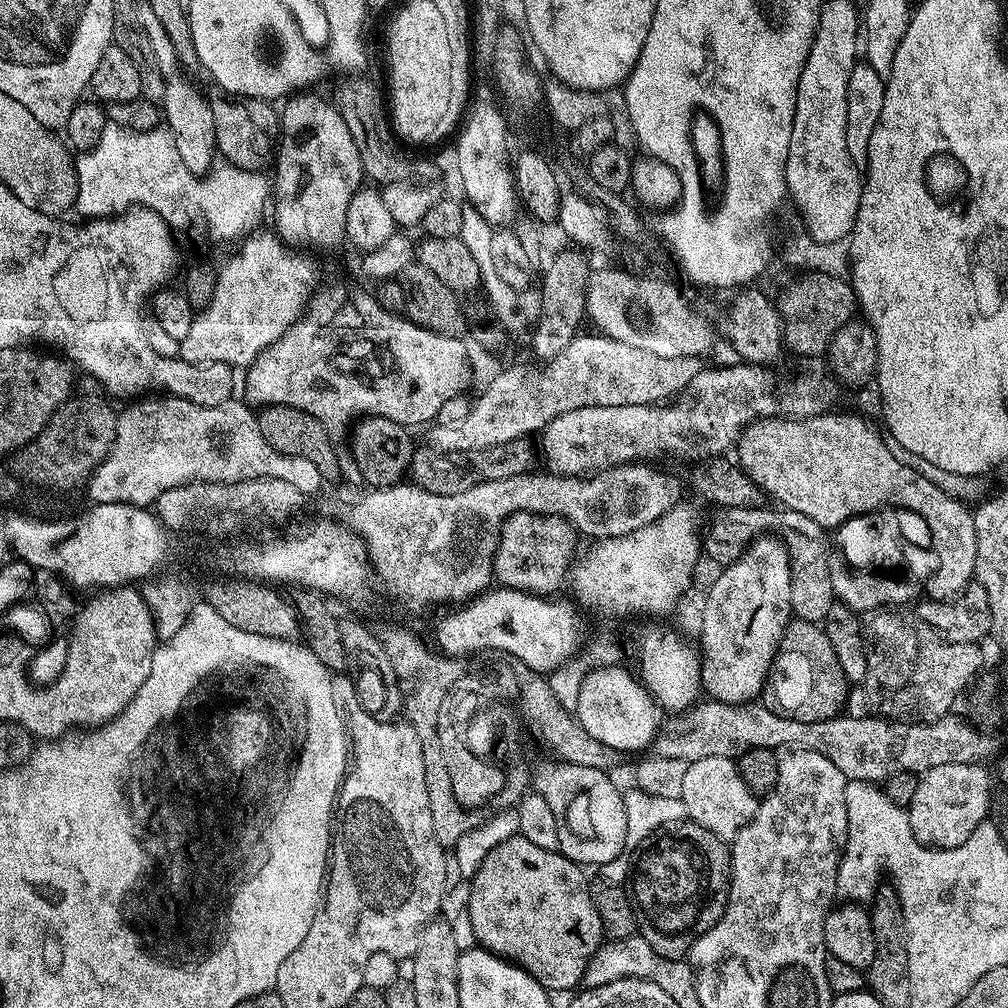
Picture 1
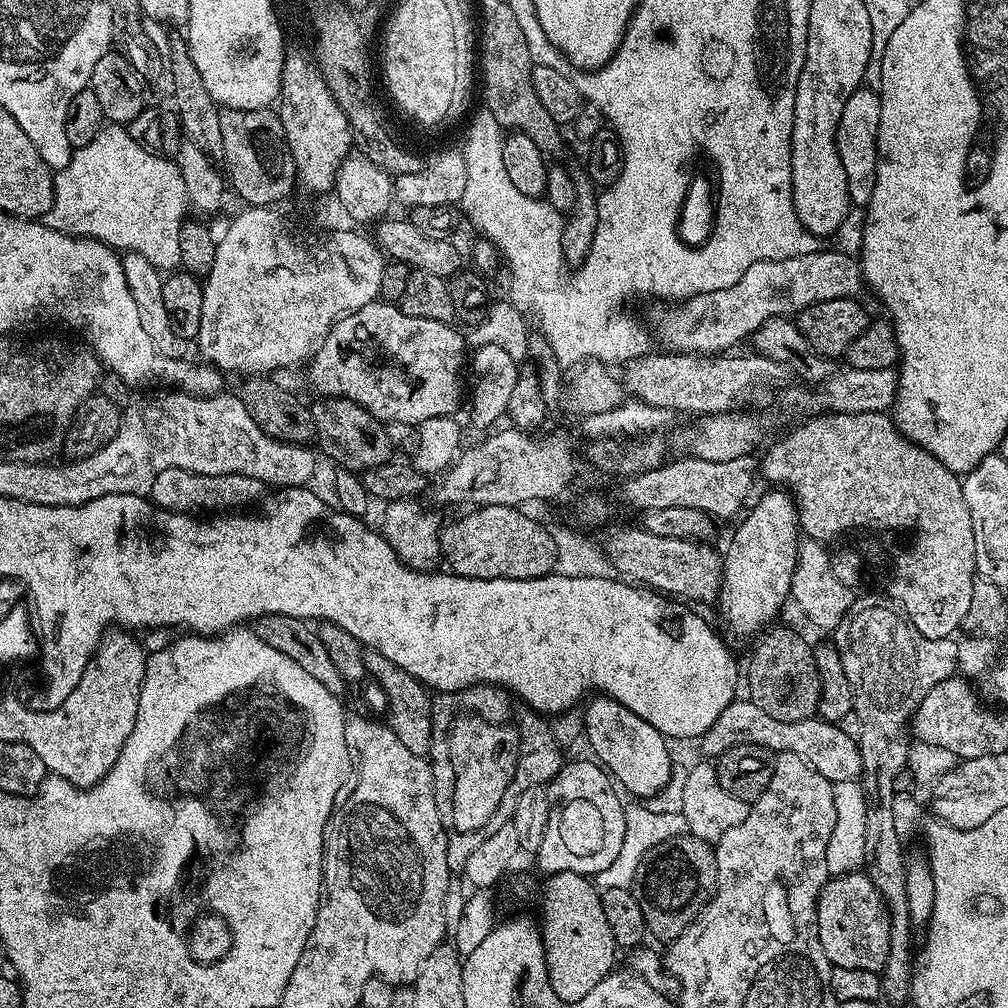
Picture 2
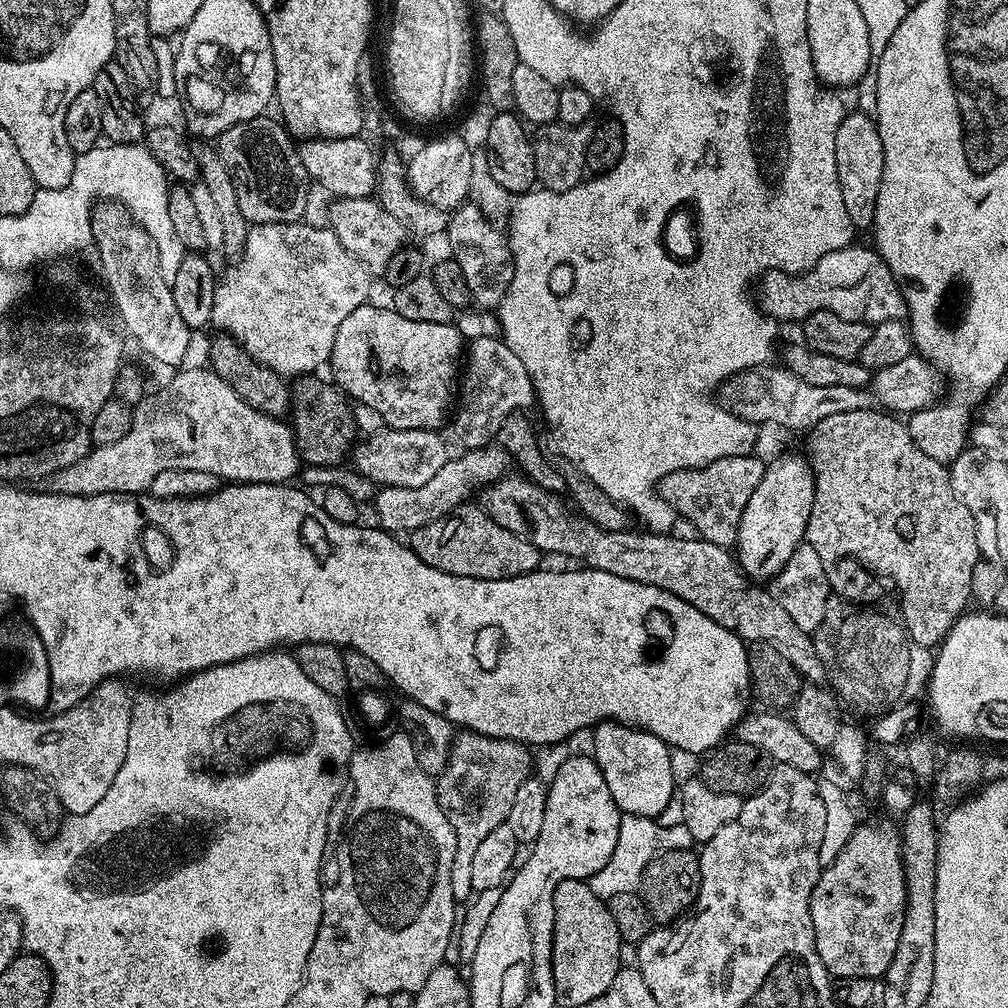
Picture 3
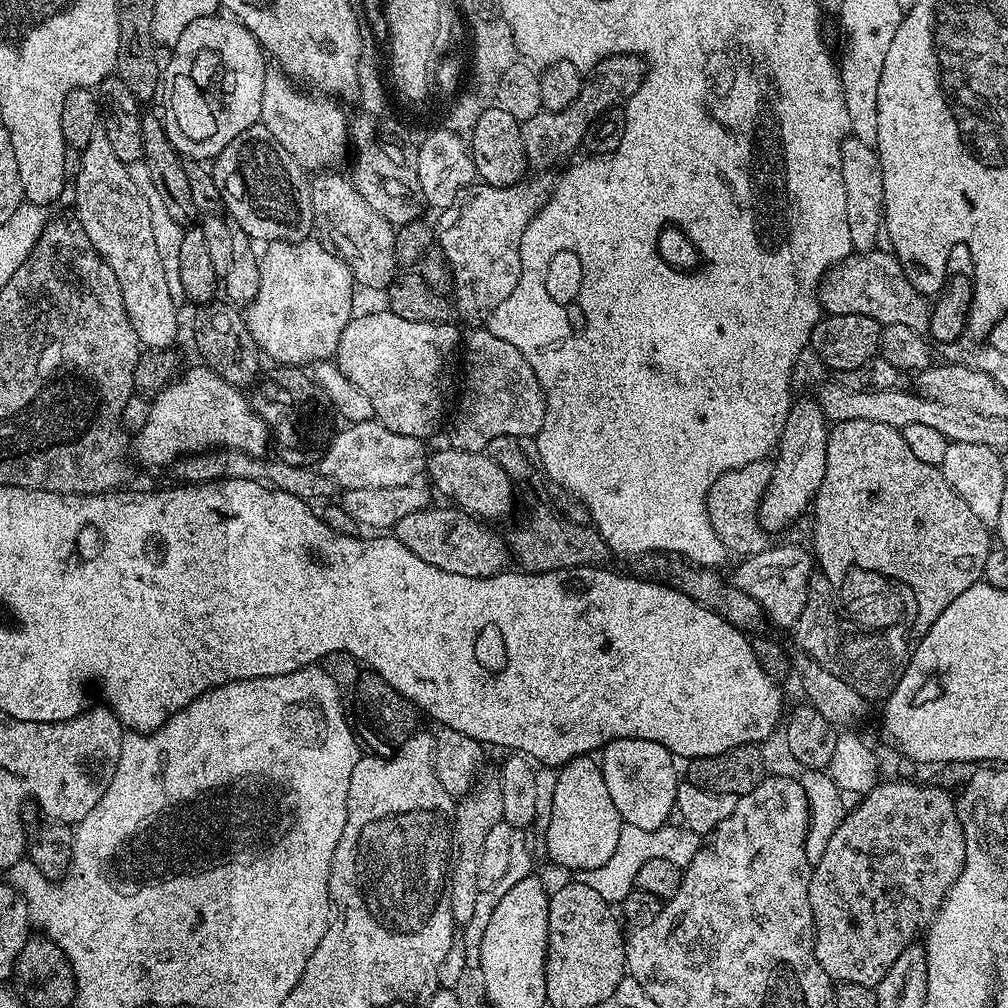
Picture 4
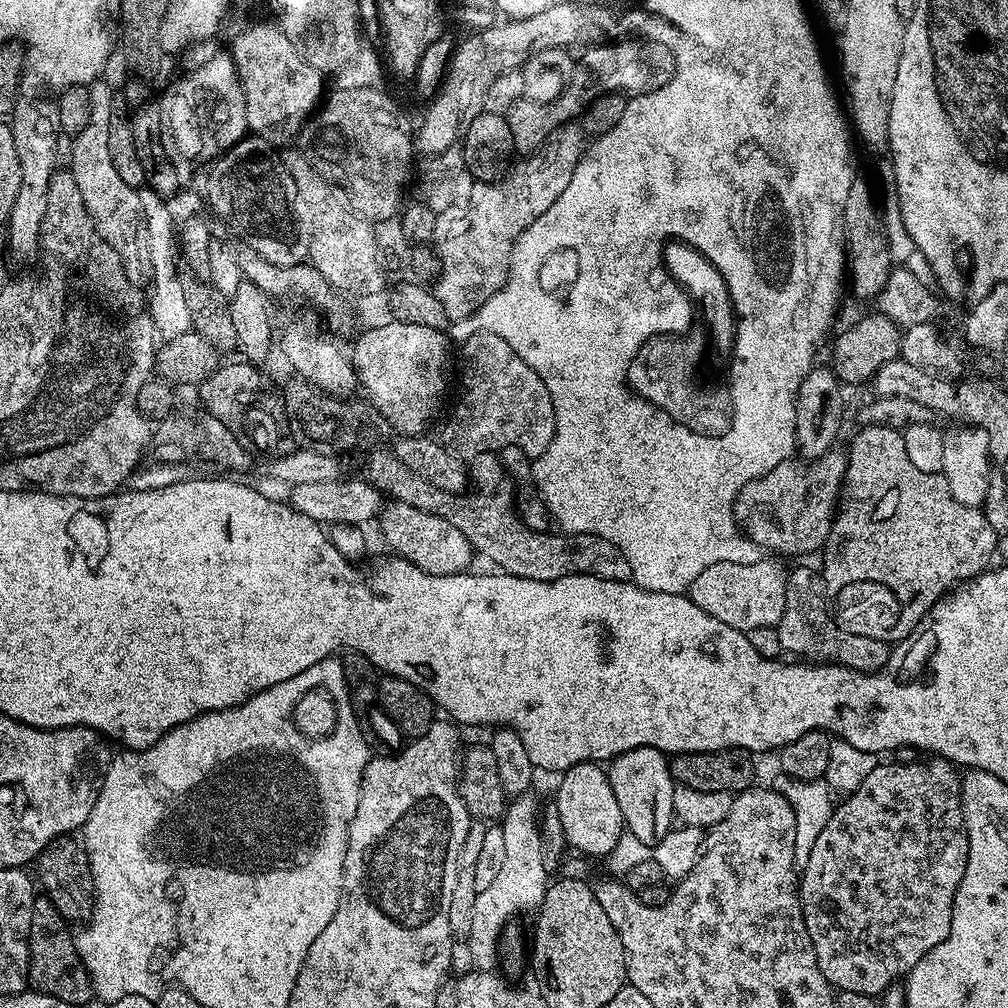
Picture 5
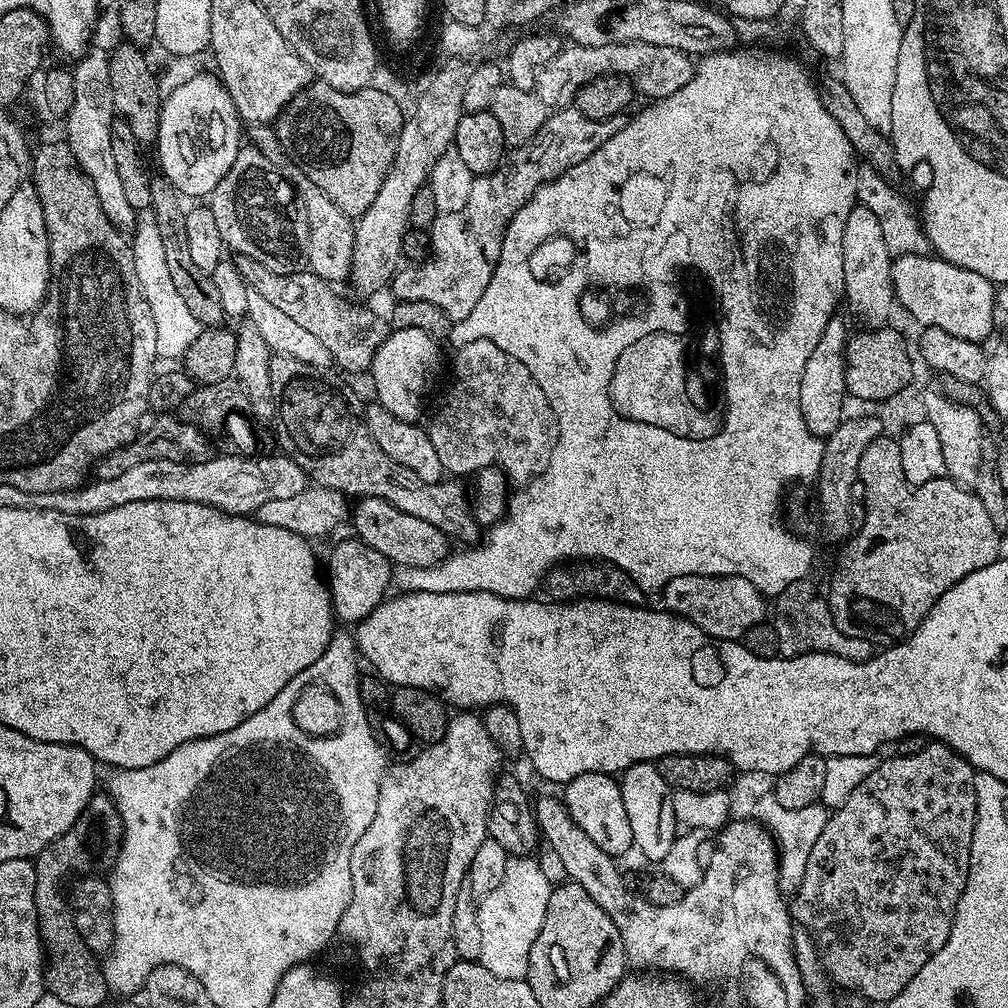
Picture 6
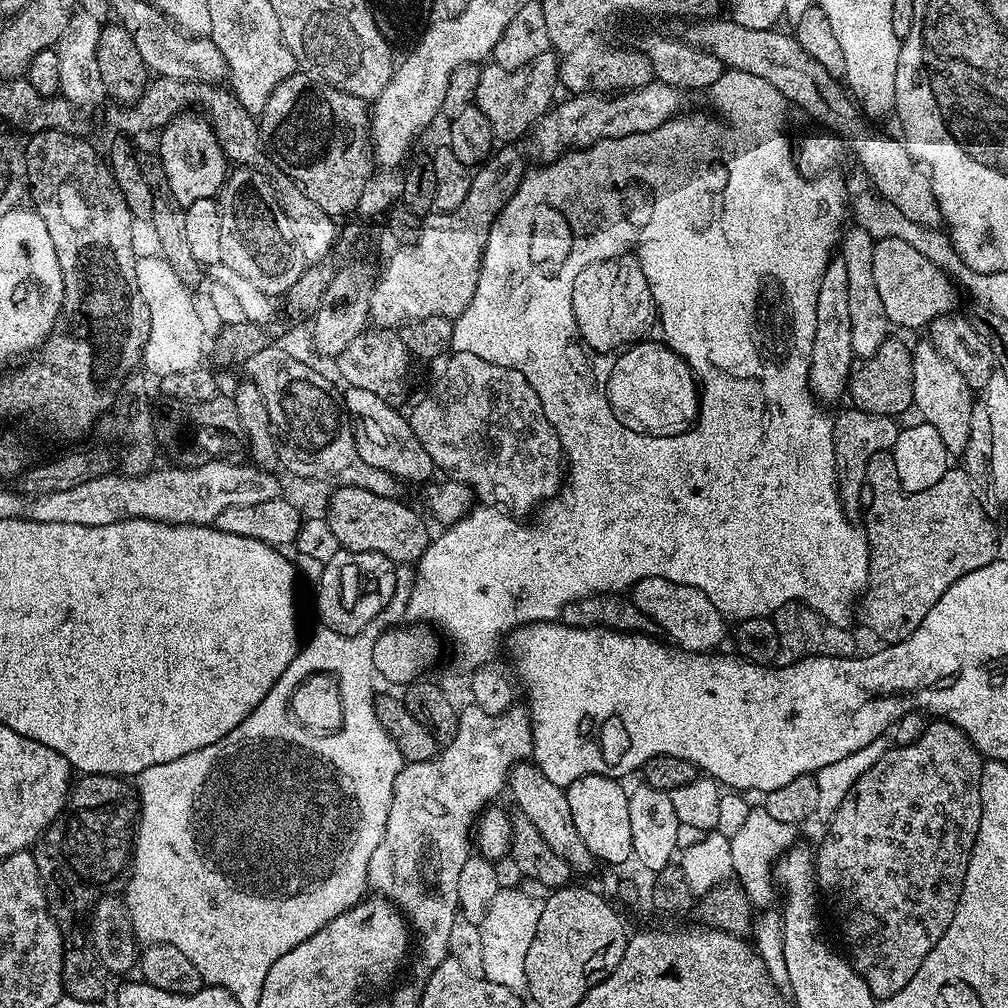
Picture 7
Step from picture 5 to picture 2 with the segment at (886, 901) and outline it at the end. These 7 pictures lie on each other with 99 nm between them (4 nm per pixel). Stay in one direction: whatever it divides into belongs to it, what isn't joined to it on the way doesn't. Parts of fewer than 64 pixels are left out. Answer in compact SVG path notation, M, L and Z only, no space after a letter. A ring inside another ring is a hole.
M863 871L829 879L816 903L816 921L822 950L833 968L883 973L890 954L890 918L882 894Z

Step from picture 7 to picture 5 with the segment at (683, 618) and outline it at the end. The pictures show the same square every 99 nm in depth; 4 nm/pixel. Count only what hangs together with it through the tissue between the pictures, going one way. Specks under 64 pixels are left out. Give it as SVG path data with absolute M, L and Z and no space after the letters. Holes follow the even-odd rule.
M761 558L753 564L742 562L718 562L714 566L706 566L698 578L689 586L687 595L694 602L694 606L702 606L706 614L718 618L718 622L726 622L734 630L747 633L755 628L775 628L779 624L782 614L786 610L786 586L788 585L788 572L780 563L772 558Z

